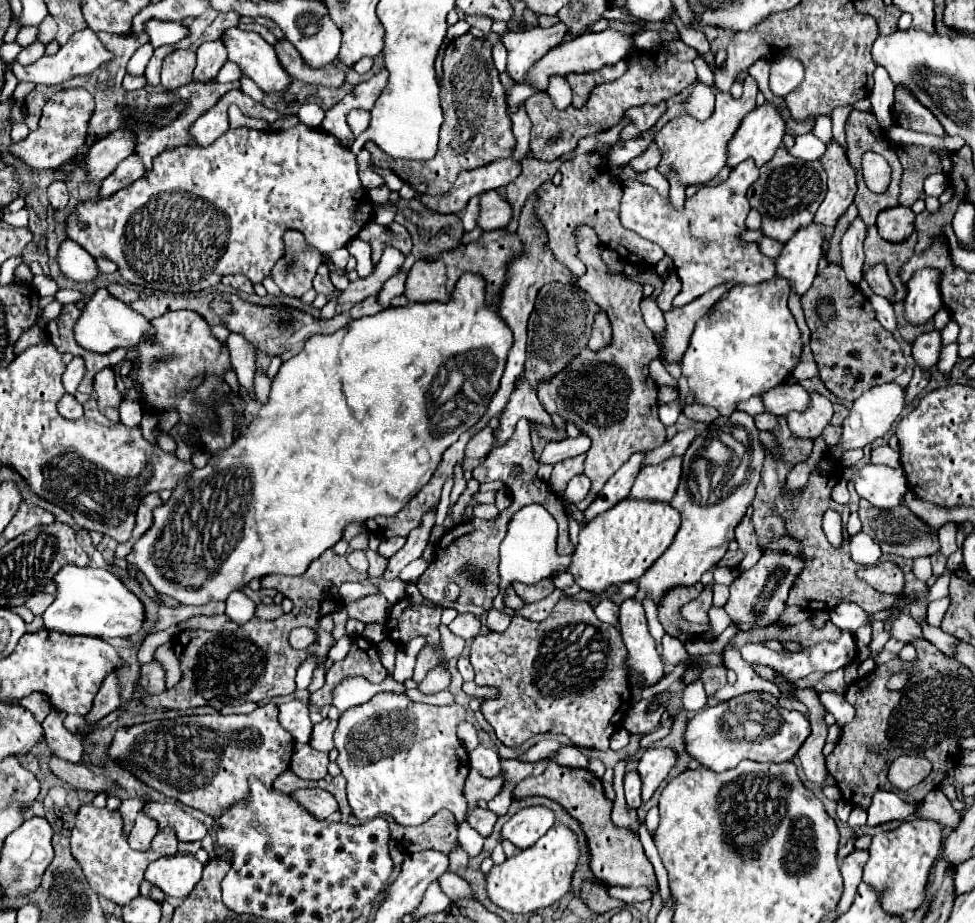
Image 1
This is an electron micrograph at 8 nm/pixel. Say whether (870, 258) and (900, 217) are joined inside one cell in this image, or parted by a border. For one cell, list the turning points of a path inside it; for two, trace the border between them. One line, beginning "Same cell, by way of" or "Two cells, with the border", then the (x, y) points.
Two cells, with the border (876, 225), (881, 238), (892, 243), (904, 242), (904, 239), (907, 239), (916, 231)

